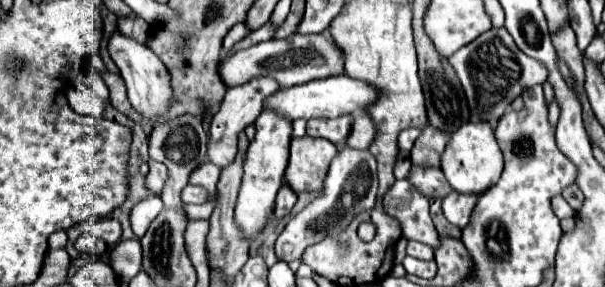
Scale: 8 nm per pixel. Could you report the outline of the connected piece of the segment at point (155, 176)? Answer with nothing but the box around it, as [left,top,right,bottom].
[147,159,167,193]

